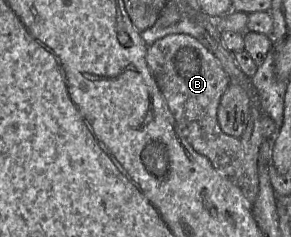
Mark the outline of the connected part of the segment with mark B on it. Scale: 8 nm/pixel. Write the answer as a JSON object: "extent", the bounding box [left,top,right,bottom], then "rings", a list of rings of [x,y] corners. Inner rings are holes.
{"extent":[146,33,242,177],"rings":[[[175,33],[149,46],[146,62],[181,136],[219,172],[234,177],[242,160],[242,147],[240,139],[225,134],[218,123],[218,105],[230,78],[215,55],[200,40]]]}

